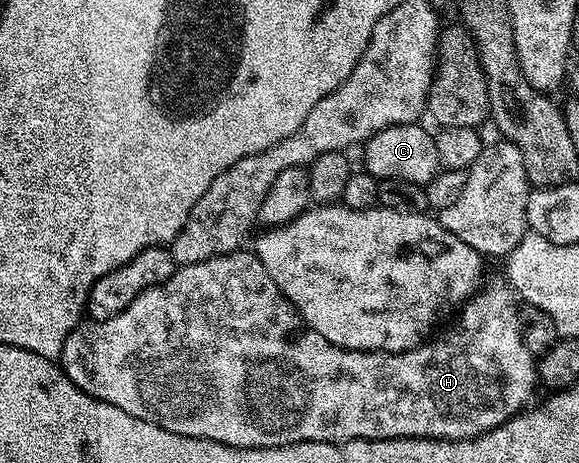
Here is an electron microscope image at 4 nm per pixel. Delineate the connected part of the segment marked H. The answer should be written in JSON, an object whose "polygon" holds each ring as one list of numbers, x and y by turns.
{"polygon":[[242,249,229,255,199,261,195,265,178,266,176,273,167,277,163,285,155,285,139,293,139,297,135,297,135,301,131,301,131,305,127,305,127,309,123,309,115,317,78,322,65,339,59,353,59,366,65,376,92,399,107,401,107,405,115,405,115,409,123,409,123,413,131,413,131,417,151,421,171,433,179,433,192,439,215,441,228,447,289,447,293,443,338,444,352,439,473,439,476,435,503,425,518,411,526,410,533,390,539,387,535,356,528,351,520,335,519,303,514,292,505,285,487,287,478,290,460,308,461,316,459,311,452,320,453,328,442,339,430,338,420,347,403,353,348,351,331,345,327,337,319,337,315,329,307,326,301,320,301,314,291,305,291,301,283,297,279,285,271,281,267,269,263,269,263,261,259,261,259,257,252,250]]}

